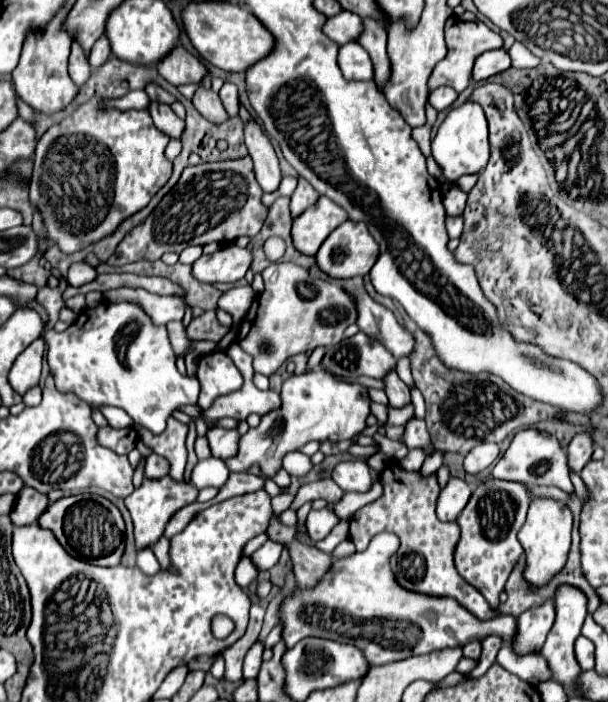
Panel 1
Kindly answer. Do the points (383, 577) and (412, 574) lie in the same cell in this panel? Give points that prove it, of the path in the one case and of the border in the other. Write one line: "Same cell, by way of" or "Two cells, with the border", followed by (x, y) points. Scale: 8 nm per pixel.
Two cells, with the border (399, 548), (391, 559), (391, 567), (394, 571), (396, 582), (399, 582), (400, 586), (405, 587), (405, 589), (431, 595)

